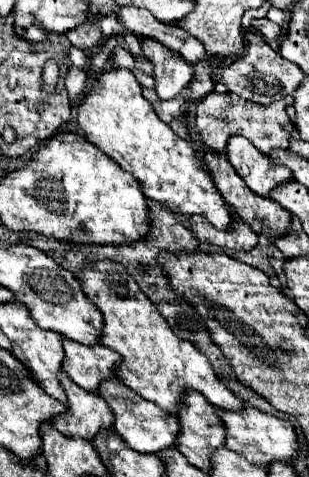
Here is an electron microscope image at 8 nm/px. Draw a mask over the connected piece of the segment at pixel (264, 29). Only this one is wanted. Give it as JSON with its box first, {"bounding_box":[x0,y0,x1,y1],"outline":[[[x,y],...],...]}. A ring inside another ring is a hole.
{"bounding_box":[259,19,281,39],"outline":[[[259,19],[259,33],[261,33],[265,39],[279,39],[279,37],[281,37],[281,27],[275,25],[275,23],[269,21],[269,19]]]}

